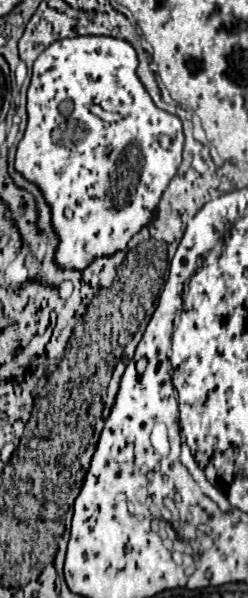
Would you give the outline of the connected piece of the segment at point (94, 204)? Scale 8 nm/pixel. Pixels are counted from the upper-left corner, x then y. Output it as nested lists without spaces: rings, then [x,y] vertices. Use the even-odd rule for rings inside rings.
[[[72,37],[72,39],[58,39],[54,41],[48,49],[44,49],[40,53],[40,57],[34,61],[32,67],[32,81],[28,87],[28,127],[26,133],[22,137],[22,141],[18,143],[18,153],[16,153],[16,171],[30,183],[38,185],[38,189],[42,191],[50,213],[52,213],[52,227],[54,233],[58,237],[58,247],[54,251],[54,261],[60,269],[78,269],[82,271],[84,267],[88,267],[96,257],[112,257],[112,253],[118,253],[120,249],[126,247],[126,243],[144,227],[152,225],[156,221],[156,209],[160,203],[162,193],[166,191],[170,179],[176,175],[178,165],[182,161],[182,147],[184,147],[184,133],[182,133],[182,121],[168,113],[158,109],[150,95],[146,93],[144,85],[140,83],[138,75],[136,75],[136,67],[138,67],[138,59],[136,59],[136,51],[128,41],[122,39],[114,39],[114,37]],[[62,101],[66,101],[66,115],[60,111]]]

